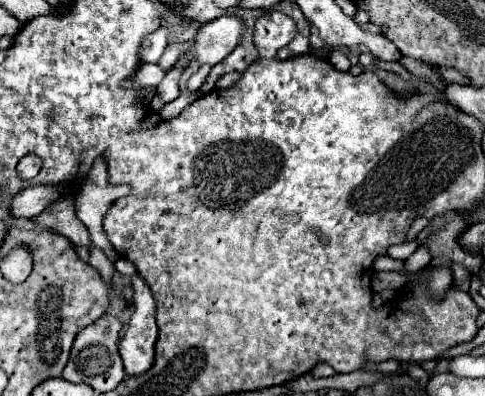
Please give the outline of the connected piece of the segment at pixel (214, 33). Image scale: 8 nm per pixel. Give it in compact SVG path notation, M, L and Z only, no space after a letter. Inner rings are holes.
M220 16L204 24L194 36L194 44L188 50L190 62L196 60L200 66L218 64L236 48L242 32L244 24L236 16Z

